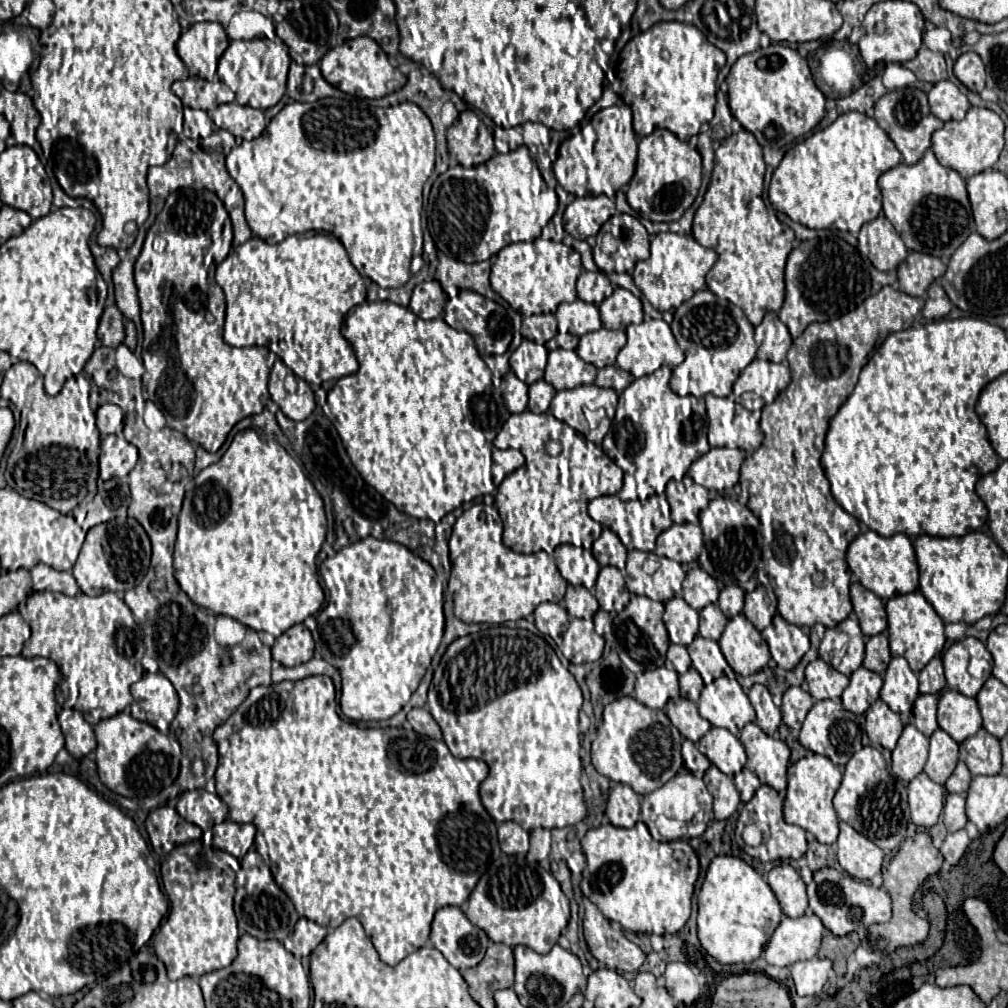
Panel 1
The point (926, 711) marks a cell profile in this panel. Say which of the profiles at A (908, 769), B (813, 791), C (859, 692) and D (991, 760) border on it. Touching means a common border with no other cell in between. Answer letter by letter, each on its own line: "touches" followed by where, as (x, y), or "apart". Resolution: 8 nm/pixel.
A: touches (920, 731)
B: apart
C: apart
D: apart

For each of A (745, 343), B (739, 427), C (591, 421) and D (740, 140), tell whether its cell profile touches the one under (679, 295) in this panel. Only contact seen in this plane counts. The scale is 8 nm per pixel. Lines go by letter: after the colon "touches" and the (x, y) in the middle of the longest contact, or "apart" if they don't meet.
A: touches (689, 298)
B: apart
C: apart
D: touches (710, 248)

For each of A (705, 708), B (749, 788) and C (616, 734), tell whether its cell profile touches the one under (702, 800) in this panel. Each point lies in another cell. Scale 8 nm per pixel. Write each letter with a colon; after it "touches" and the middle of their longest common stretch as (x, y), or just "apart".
A: apart
B: apart
C: touches (661, 786)

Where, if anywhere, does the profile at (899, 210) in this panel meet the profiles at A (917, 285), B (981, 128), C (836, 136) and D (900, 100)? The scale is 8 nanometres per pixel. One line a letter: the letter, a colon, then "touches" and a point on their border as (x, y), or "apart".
A: touches (929, 254)
B: touches (946, 166)
C: touches (878, 185)
D: touches (918, 159)

